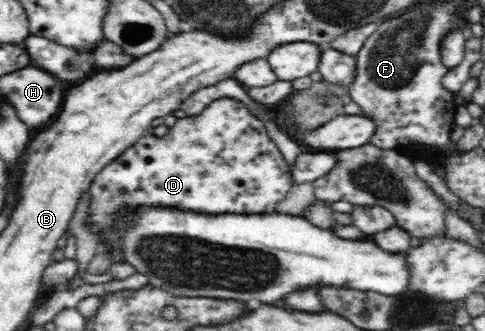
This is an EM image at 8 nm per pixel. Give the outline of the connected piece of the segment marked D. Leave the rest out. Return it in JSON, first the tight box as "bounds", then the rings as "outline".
{"bounds":[87,97,293,236],"outline":[[[223,97],[209,103],[199,115],[178,118],[162,137],[154,134],[141,136],[99,171],[88,188],[87,220],[91,226],[99,228],[100,236],[111,231],[118,213],[125,208],[177,208],[211,215],[268,214],[276,211],[277,203],[293,184],[287,162],[267,133],[265,124],[243,102]]]}

